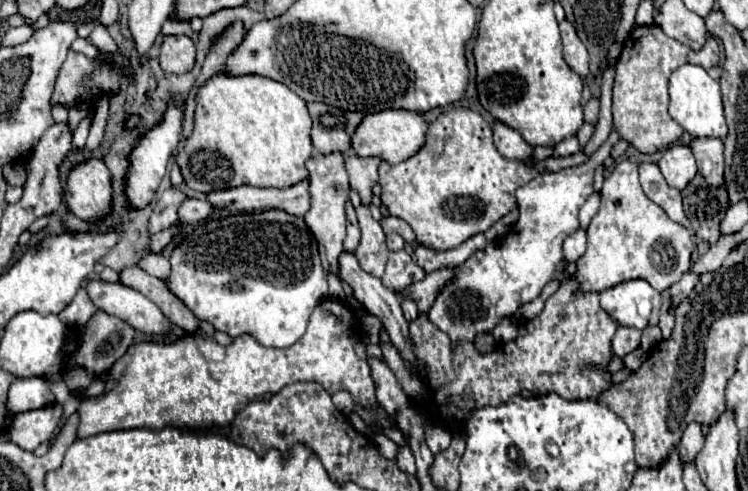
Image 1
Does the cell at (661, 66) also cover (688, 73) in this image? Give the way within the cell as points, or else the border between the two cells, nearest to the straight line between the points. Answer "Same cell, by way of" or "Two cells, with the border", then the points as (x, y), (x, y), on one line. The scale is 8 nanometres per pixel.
Two cells, with the border (685, 136), (683, 128), (668, 113), (669, 78), (679, 66), (683, 66), (686, 63), (696, 64), (708, 71)

